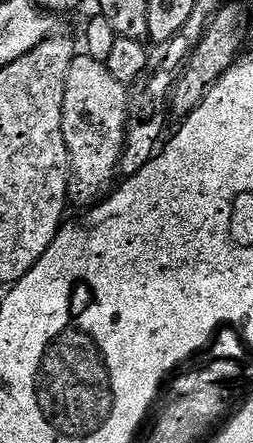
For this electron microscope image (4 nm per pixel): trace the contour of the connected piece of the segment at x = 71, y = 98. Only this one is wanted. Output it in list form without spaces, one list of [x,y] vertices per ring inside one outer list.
[[[88,55],[74,56],[67,71],[63,95],[63,139],[69,152],[69,197],[77,197],[78,203],[85,205],[84,207],[92,206],[98,199],[108,197],[114,188],[113,169],[115,173],[121,164],[121,155],[127,140],[129,95],[130,90],[119,83],[119,79],[111,75],[111,71],[107,71],[104,61],[96,61]]]

